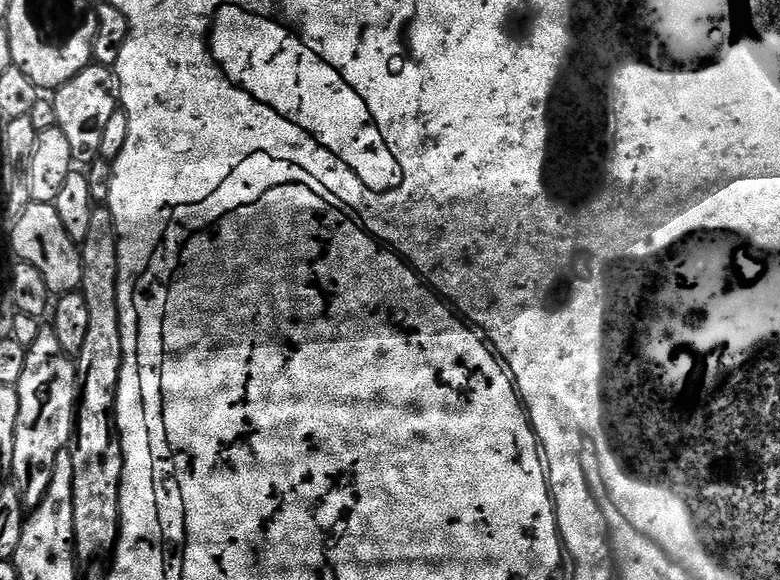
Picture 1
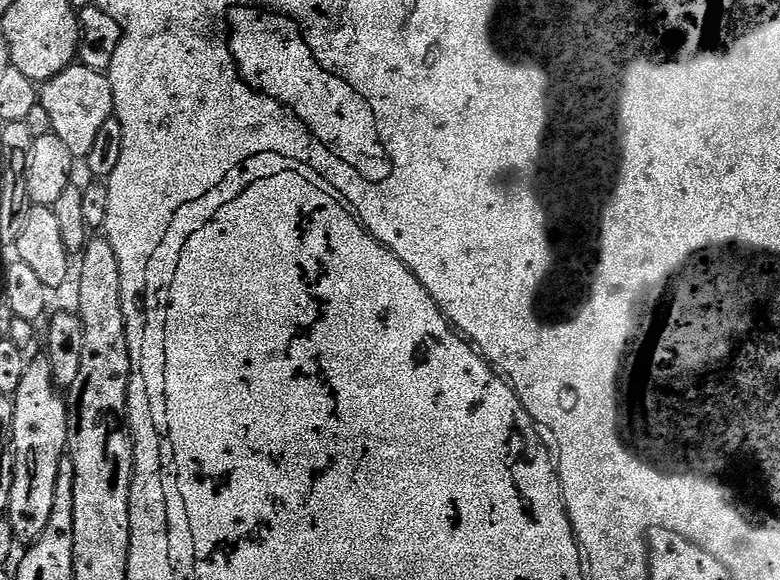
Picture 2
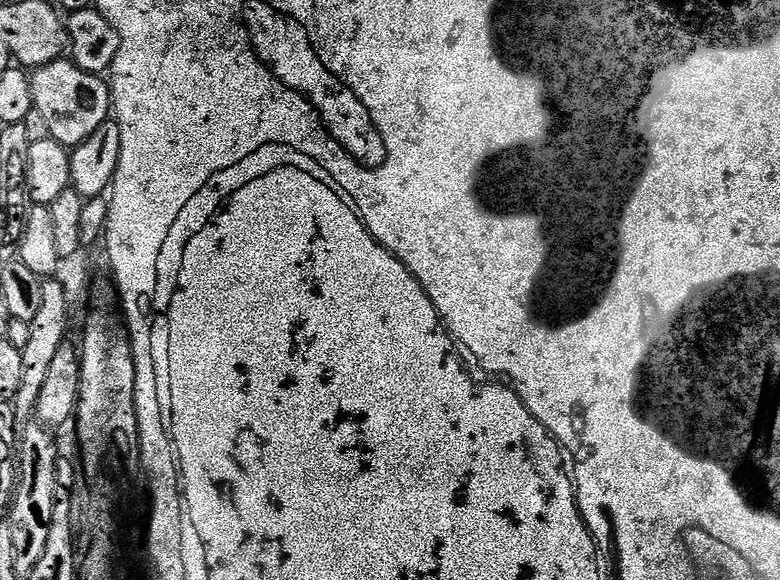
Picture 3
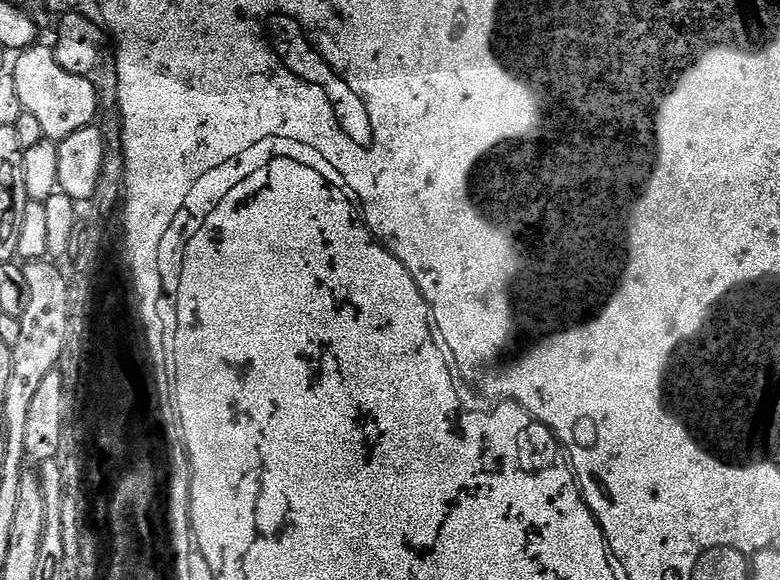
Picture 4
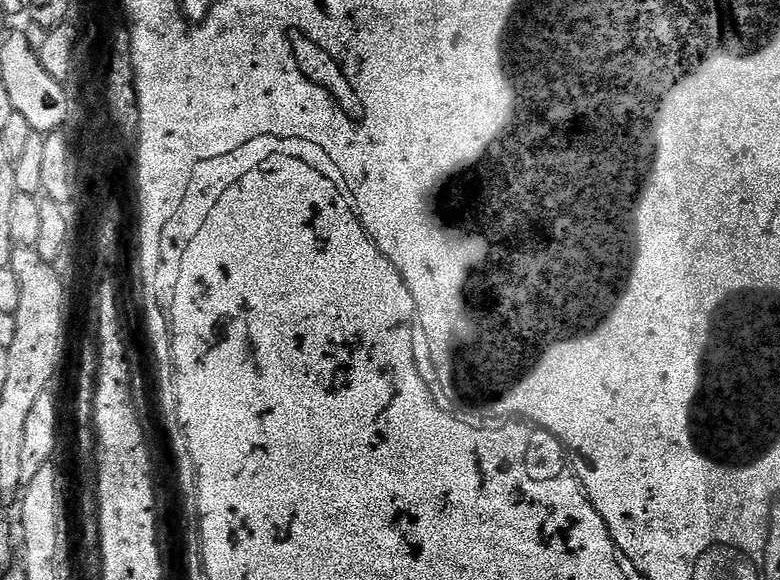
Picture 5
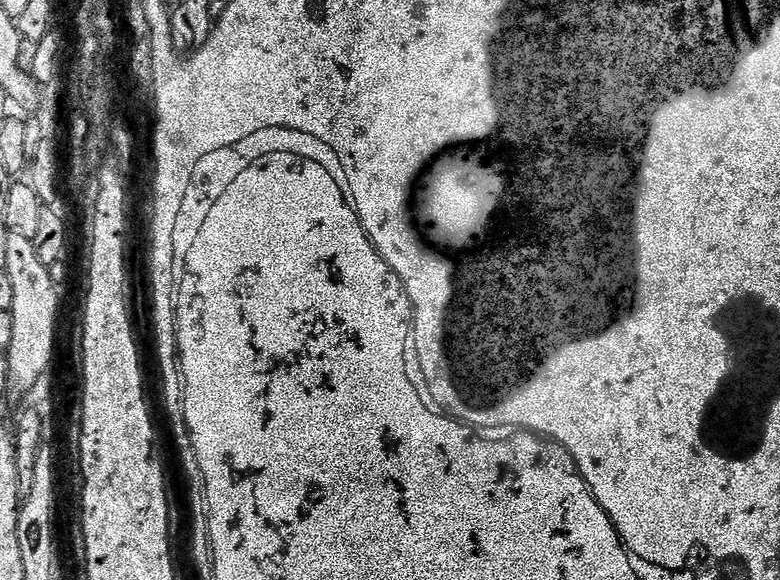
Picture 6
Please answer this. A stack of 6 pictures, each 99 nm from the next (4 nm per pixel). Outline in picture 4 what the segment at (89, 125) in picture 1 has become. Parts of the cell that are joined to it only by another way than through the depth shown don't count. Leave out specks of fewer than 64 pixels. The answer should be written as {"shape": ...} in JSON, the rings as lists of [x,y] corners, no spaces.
{"shape":[[[43,42],[25,48],[15,57],[10,73],[14,78],[15,89],[23,111],[34,114],[42,126],[45,140],[61,142],[70,138],[76,131],[91,125],[97,119],[96,111],[102,105],[102,98],[88,76],[79,76],[58,66],[55,51]]]}

